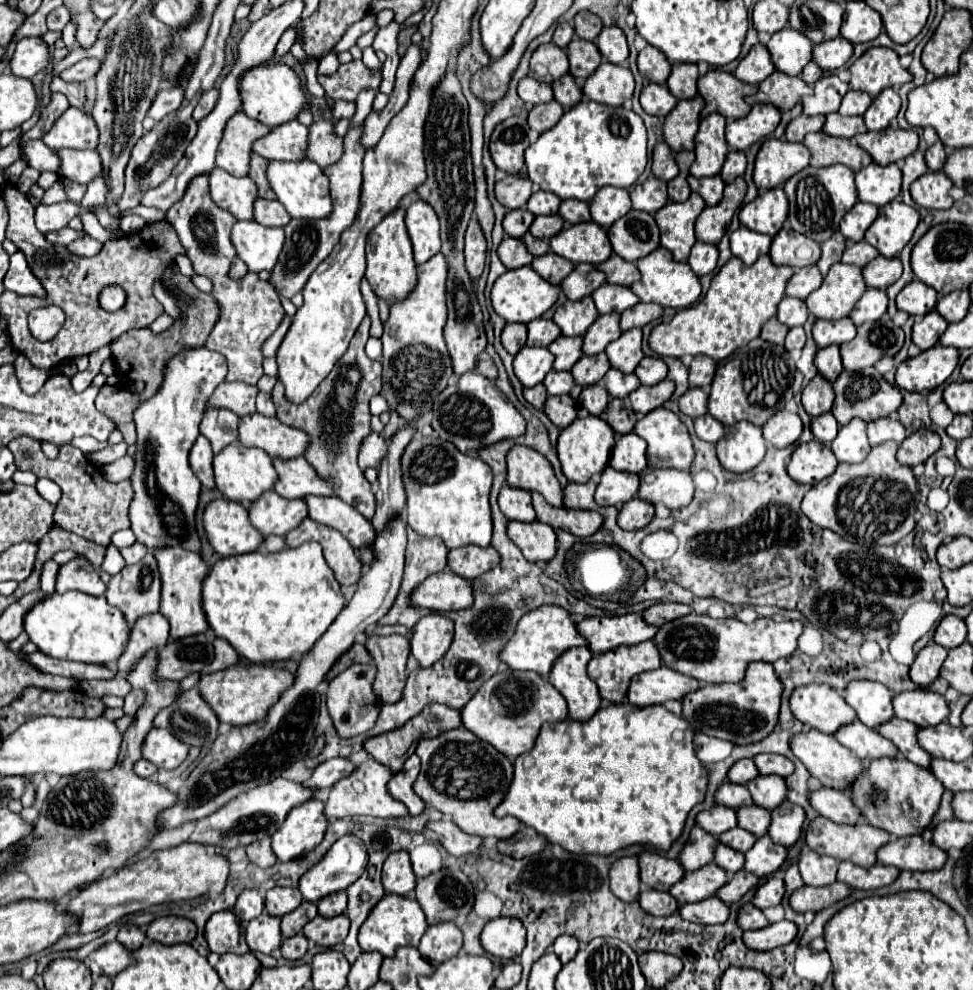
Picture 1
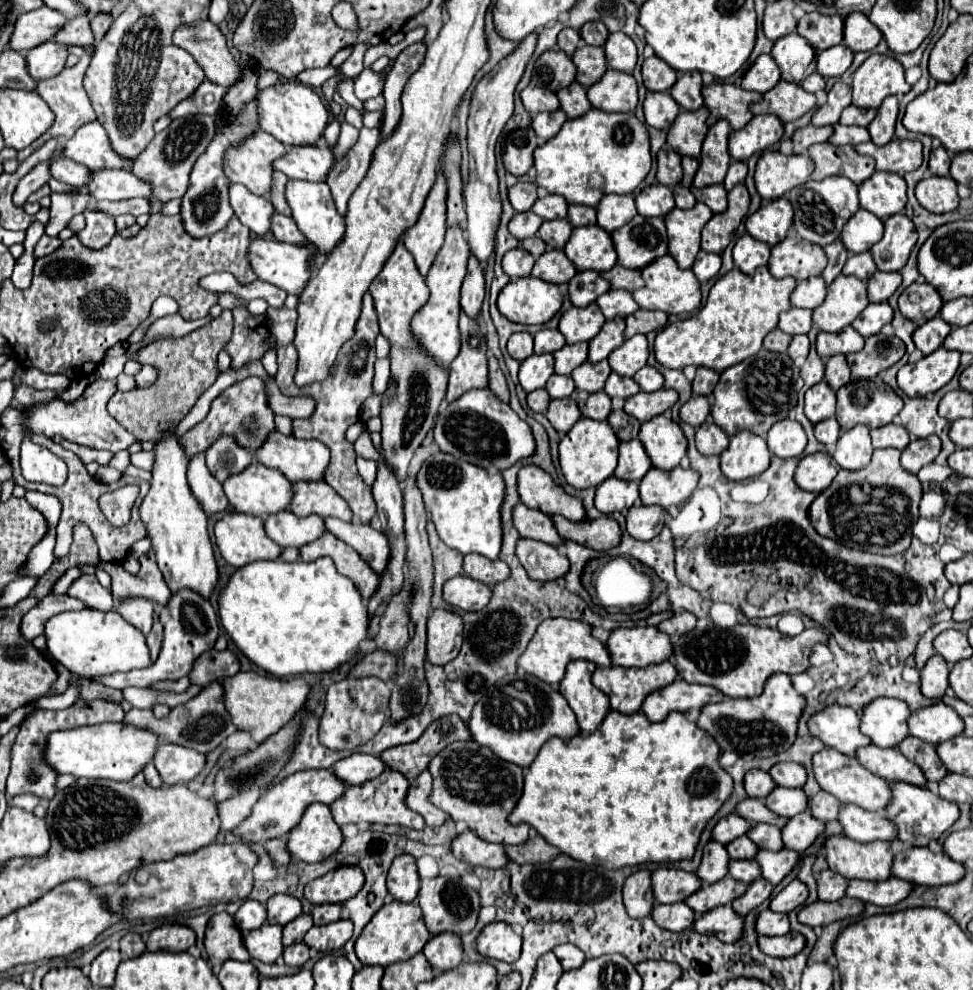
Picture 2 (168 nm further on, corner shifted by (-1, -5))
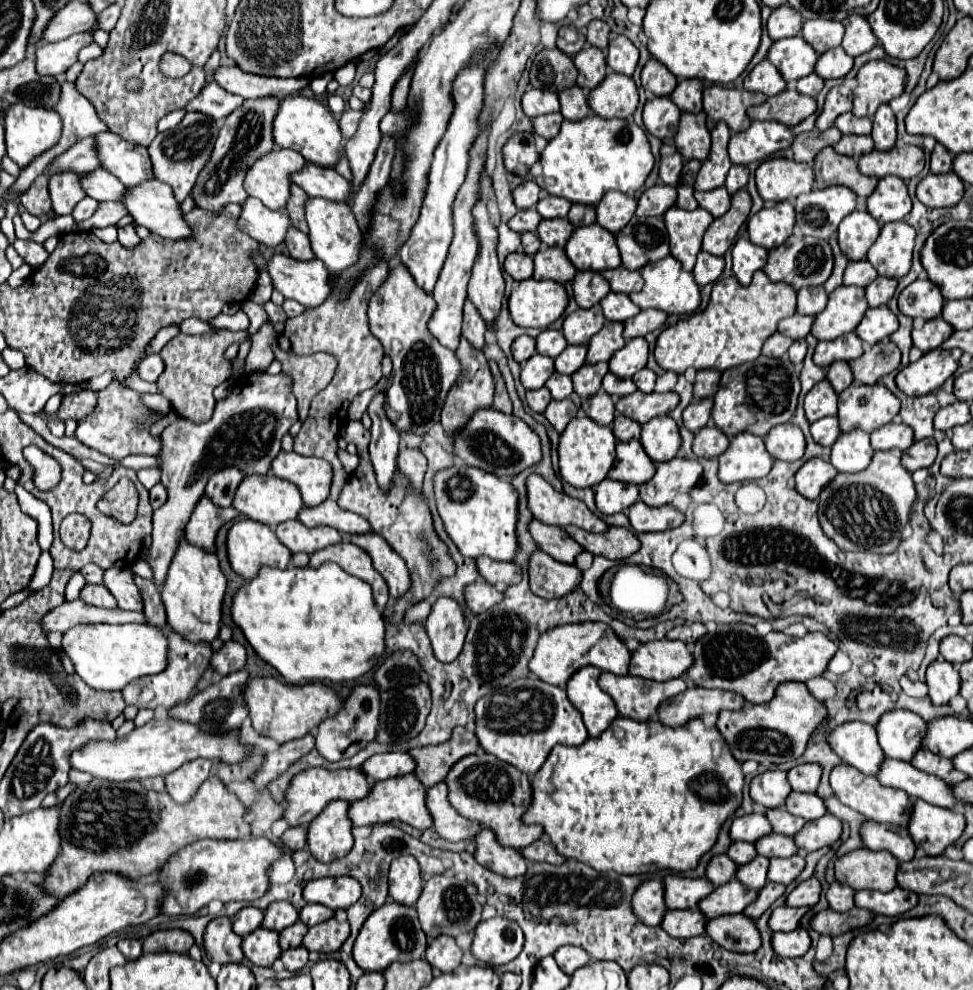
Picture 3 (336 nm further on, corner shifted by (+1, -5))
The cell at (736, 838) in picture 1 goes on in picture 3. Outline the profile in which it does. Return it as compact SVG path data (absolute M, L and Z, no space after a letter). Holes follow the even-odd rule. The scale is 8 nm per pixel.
M735 841L727 855L737 863L737 865L745 865L749 861L753 861L757 857L757 851L755 851L755 843L747 843L747 841Z

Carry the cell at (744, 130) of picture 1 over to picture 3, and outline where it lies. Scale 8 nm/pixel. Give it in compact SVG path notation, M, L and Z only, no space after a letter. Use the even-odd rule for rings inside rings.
M753 121L747 131L733 133L729 141L729 157L735 165L749 165L751 161L763 161L775 151L783 151L793 143L793 133L789 127L775 121Z

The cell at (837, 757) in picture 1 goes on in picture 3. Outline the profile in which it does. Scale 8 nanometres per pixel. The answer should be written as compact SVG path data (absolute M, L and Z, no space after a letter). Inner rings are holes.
M837 765L831 771L831 787L837 795L837 799L841 803L845 803L847 807L859 811L865 819L877 821L877 823L891 823L891 825L899 825L899 827L907 827L909 823L909 813L913 811L913 803L911 797L905 791L899 789L891 789L881 785L875 777L869 777L865 773L861 773L859 769L853 769L851 765Z

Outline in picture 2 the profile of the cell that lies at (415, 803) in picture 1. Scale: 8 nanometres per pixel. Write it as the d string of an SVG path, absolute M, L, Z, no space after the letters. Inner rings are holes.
M423 771L419 777L409 781L405 803L411 811L419 813L425 819L427 827L437 827L445 821L445 813L439 811L439 807L435 807L429 801L429 793L431 793L431 773Z

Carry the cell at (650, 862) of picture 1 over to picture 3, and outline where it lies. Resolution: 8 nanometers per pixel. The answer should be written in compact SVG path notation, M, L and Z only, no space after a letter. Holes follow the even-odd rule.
M665 877L665 901L669 909L695 909L701 899L713 893L713 883L707 879L689 879L689 877Z

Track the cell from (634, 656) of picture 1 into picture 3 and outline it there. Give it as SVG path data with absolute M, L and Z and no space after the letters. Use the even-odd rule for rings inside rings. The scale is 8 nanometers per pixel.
M601 673L599 687L613 697L619 715L633 721L651 719L663 701L685 691L685 683L681 679L671 679L669 683L653 683L631 675L617 677L613 673Z

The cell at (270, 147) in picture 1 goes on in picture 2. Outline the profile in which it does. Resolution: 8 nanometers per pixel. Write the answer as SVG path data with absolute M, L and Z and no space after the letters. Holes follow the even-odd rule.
M291 145L283 157L273 161L273 169L285 173L289 179L325 181L333 161L327 145Z

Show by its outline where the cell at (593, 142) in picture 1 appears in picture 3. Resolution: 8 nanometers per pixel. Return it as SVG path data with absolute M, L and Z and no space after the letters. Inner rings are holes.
M587 115L581 121L563 121L561 131L541 153L543 173L537 177L541 189L549 195L569 199L571 203L597 205L601 197L617 189L633 195L643 187L653 169L653 155L647 135L631 119L601 119Z

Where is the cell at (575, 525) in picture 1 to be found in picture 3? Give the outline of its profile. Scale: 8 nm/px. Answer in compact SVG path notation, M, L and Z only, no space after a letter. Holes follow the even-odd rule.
M567 527L565 529L585 551L593 553L593 555L603 555L611 561L621 561L631 557L635 551L641 549L641 541L633 535L633 531L625 529L625 527L609 527L609 531L605 531L607 535L597 535L597 533L589 533L577 527Z

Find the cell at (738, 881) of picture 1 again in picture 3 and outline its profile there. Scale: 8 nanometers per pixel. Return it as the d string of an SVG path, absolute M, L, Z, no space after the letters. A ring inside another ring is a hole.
M767 883L757 897L757 903L753 903L753 907L747 907L745 915L751 919L759 919L781 895L785 893L785 885L777 885L777 883Z

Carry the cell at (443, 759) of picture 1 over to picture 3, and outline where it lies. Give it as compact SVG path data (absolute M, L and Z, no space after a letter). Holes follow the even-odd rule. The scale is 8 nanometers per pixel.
M479 751L477 755L469 755L453 765L447 779L449 801L453 807L467 819L481 823L487 829L493 829L499 843L503 847L523 849L537 841L543 835L541 825L525 825L521 821L523 813L531 805L531 783L525 773L515 769L513 765L499 761L497 757Z

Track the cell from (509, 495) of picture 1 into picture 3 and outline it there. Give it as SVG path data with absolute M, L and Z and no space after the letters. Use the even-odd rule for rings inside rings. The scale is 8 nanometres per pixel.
M533 519L533 525L529 525L529 531L533 531L533 539L537 539L537 545L541 551L549 553L553 559L561 563L575 565L575 557L583 551L583 547L569 539L567 533L555 525L545 525L537 519Z

